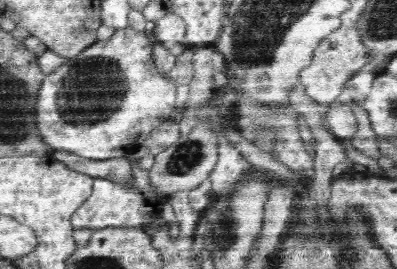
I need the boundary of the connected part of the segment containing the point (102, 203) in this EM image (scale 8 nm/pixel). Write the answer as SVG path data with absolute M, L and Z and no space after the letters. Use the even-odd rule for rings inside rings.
M132 162L132 182L120 184L114 180L97 178L93 180L91 195L82 206L71 216L71 225L76 227L90 227L92 230L102 227L144 227L149 220L160 215L162 206L169 201L170 194L156 192L149 179L149 171L139 167L138 162Z

